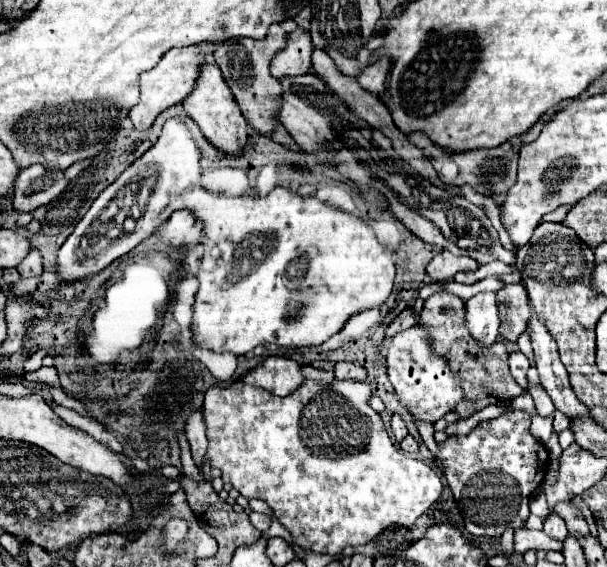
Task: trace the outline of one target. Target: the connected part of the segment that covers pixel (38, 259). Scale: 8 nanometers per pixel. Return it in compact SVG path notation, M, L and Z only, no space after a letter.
M32 248L32 250L28 252L28 256L18 264L18 270L20 270L20 274L22 274L24 278L38 276L38 274L42 272L42 254L40 254L36 248Z

